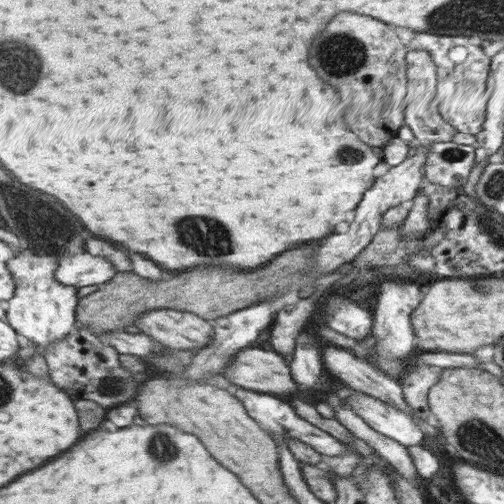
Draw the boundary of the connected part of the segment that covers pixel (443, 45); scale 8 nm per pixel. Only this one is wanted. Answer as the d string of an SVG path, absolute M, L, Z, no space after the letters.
M412 32L406 48L429 52L435 63L435 96L439 98L437 112L443 120L451 124L456 132L477 134L484 120L484 92L490 67L490 58L485 56L482 48L471 44L469 37L463 35L439 36L429 32Z

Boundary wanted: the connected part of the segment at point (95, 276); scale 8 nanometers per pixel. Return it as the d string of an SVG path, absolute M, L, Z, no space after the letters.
M89 252L77 256L63 256L57 267L56 278L60 284L75 286L103 286L117 274L114 265L103 259L103 256L93 256Z

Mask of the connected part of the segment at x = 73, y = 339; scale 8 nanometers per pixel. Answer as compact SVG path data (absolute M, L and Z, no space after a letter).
M79 329L65 339L57 340L57 343L49 346L49 349L45 352L45 358L47 360L51 381L59 386L59 388L64 389L74 401L81 399L93 400L102 408L109 410L126 403L134 403L135 397L142 386L142 383L135 380L135 373L121 366L119 353L113 345L108 344L105 346L89 329Z

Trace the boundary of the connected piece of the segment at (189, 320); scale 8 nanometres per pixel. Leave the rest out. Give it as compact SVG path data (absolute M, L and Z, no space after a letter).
M177 309L143 312L136 326L162 345L177 351L197 350L212 344L213 323L197 313Z

